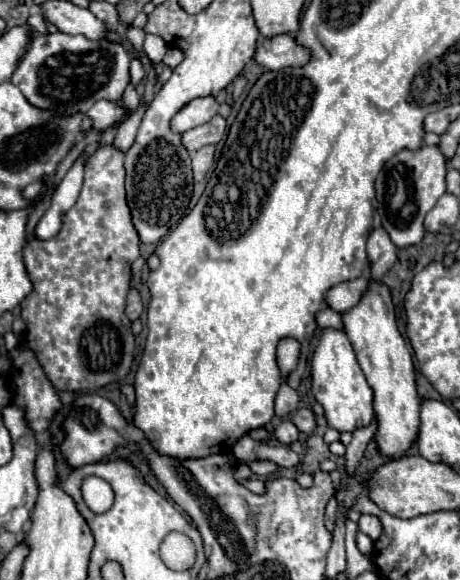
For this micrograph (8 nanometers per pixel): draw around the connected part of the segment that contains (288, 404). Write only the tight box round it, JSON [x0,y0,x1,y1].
[275,383,299,417]

